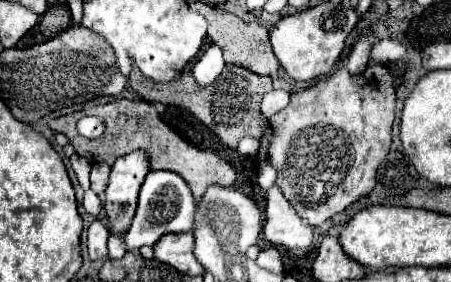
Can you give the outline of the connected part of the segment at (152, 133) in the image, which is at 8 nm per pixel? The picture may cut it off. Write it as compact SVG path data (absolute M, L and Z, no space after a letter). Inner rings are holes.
M114 100L110 104L102 104L102 106L94 106L94 108L84 108L80 112L50 120L48 126L54 132L62 132L68 136L68 142L74 146L74 150L78 152L78 156L86 158L88 162L94 164L108 164L112 166L116 162L116 158L130 154L134 150L146 150L150 156L150 166L152 170L172 170L178 172L190 186L196 202L202 198L204 190L210 184L218 184L218 186L232 186L232 182L236 180L236 172L232 170L232 166L222 160L218 154L214 154L212 150L198 150L196 146L188 144L186 140L182 140L170 126L166 126L156 108L150 102L144 100ZM82 116L100 116L106 122L106 130L100 138L96 140L86 140L76 132L76 122Z

